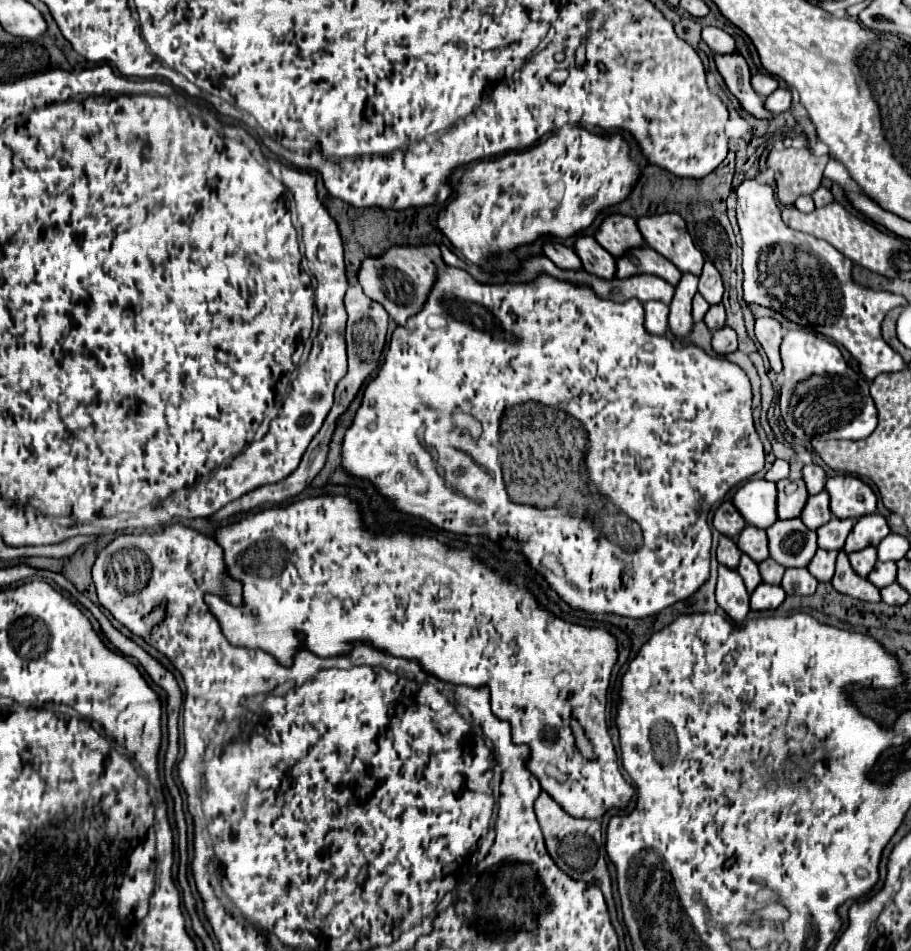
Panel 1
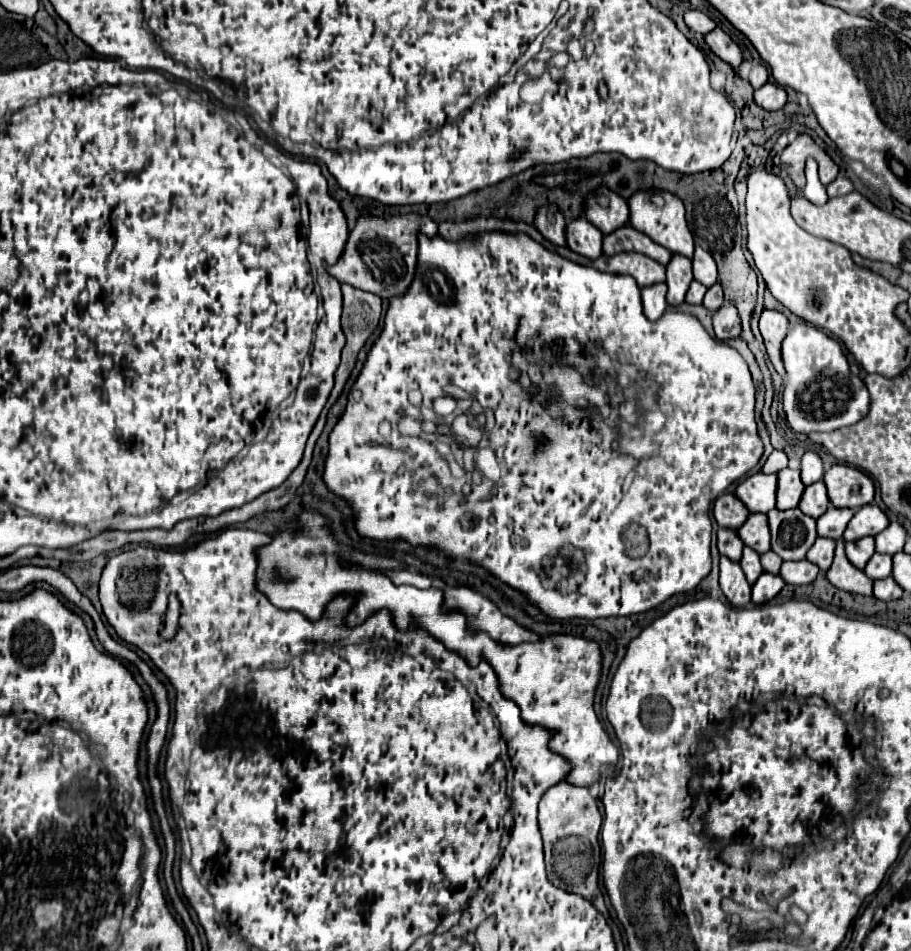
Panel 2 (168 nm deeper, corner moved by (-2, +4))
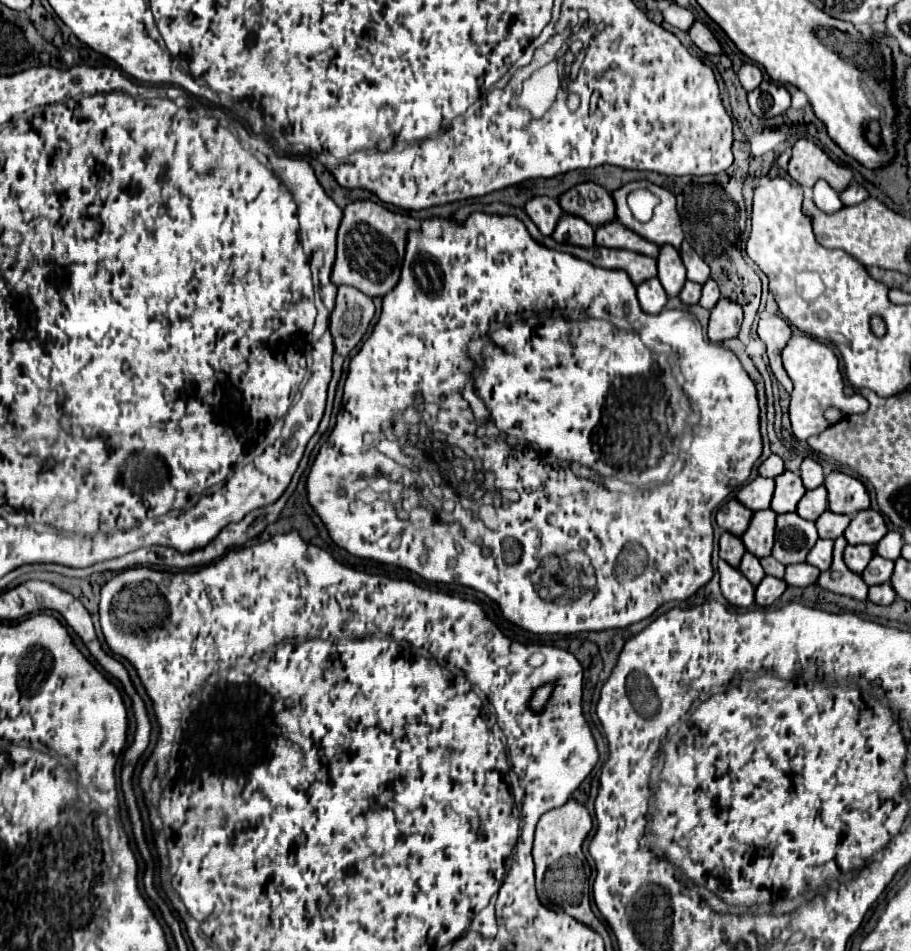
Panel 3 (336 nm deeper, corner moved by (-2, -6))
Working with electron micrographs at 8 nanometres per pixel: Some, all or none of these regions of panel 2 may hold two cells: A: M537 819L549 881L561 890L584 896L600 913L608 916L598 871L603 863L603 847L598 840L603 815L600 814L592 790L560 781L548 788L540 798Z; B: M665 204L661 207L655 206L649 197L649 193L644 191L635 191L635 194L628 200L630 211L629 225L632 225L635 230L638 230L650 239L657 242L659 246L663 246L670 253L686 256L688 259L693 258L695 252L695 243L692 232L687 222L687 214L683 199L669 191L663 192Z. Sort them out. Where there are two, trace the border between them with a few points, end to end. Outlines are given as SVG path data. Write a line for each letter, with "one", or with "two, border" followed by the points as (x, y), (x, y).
A: one
B: one

